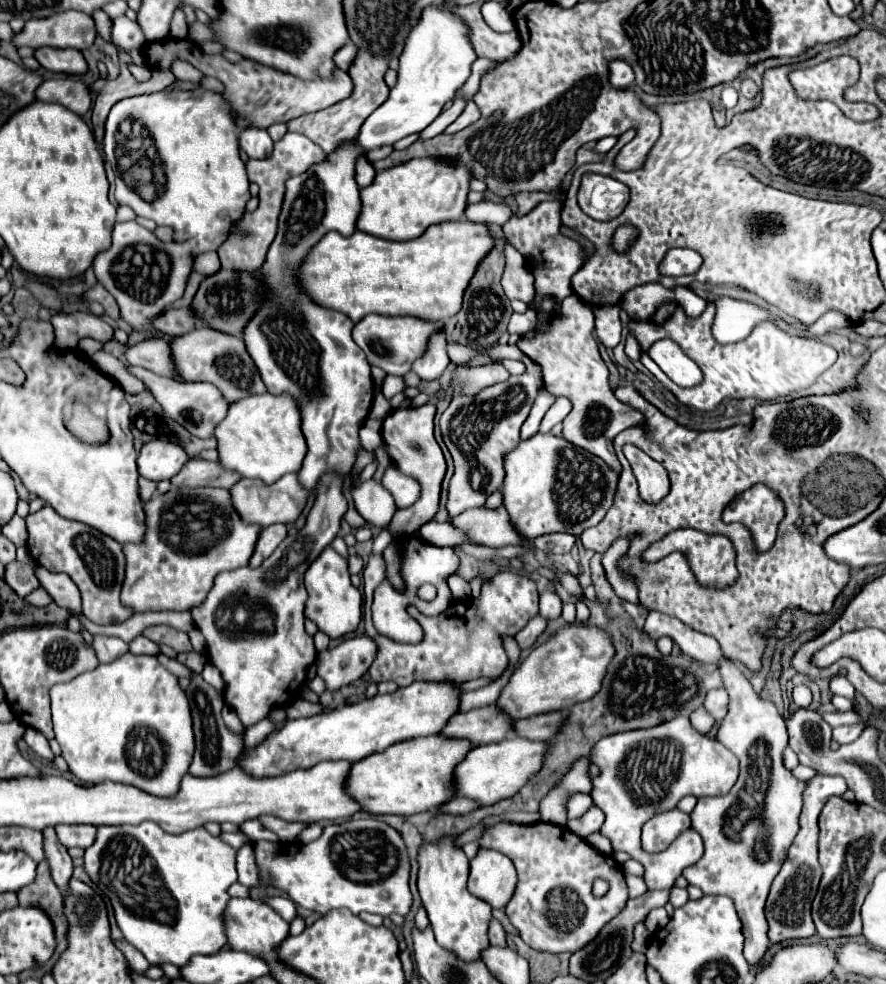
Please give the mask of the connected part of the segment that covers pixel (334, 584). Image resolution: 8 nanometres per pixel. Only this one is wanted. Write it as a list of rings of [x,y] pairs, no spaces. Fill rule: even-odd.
[[[326,547],[306,571],[304,585],[308,589],[308,601],[304,613],[318,625],[320,631],[324,631],[332,639],[356,631],[358,623],[362,620],[363,595],[352,585],[348,573],[348,561],[342,555],[338,555],[332,547]]]

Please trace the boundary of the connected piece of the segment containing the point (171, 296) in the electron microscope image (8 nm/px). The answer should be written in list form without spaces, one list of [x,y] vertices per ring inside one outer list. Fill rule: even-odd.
[[[136,221],[116,223],[110,249],[98,253],[94,259],[94,273],[98,283],[112,291],[120,305],[122,319],[136,329],[150,331],[150,319],[182,297],[194,269],[194,247],[196,239],[188,239],[184,243],[164,243]]]

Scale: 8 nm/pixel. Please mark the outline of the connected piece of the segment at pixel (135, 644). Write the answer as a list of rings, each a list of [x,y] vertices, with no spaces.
[[[138,635],[134,641],[130,641],[130,653],[136,655],[156,655],[158,653],[158,645],[142,635]]]

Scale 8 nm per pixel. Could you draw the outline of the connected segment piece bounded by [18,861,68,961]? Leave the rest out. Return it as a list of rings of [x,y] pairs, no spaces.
[[[42,861],[38,865],[36,879],[28,887],[22,887],[18,891],[18,901],[20,901],[20,905],[24,905],[24,903],[38,903],[50,915],[50,919],[54,923],[54,931],[56,931],[56,953],[54,953],[54,959],[58,961],[60,955],[66,949],[68,919],[64,915],[64,897],[58,891],[58,887],[54,885],[46,861]]]

